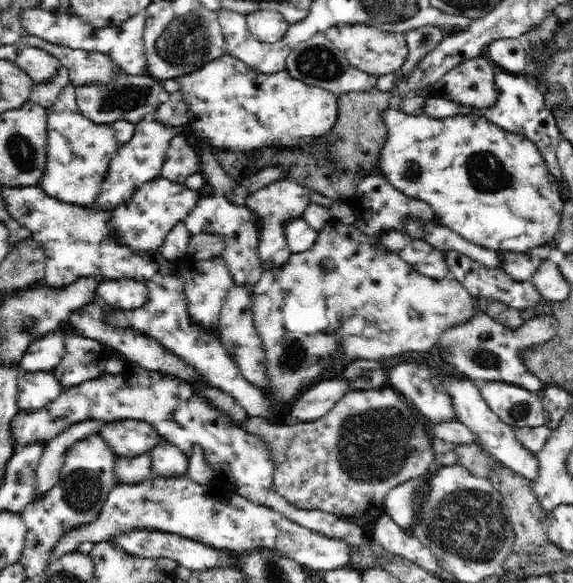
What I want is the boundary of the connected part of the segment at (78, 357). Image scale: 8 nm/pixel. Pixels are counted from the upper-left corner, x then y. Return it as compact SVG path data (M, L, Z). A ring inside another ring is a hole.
M83 335L64 336L65 354L52 372L65 388L106 374L104 363L109 356L107 347Z

